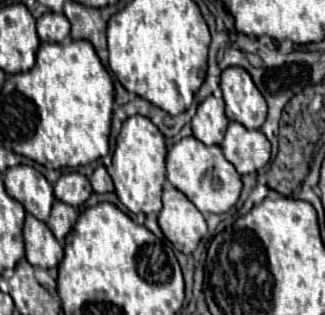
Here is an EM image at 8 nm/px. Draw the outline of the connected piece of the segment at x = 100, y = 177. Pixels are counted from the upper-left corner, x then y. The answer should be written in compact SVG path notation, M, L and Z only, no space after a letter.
M102 164L96 166L94 174L90 176L90 184L92 184L92 190L94 192L114 192L112 178L108 176L108 172L106 172L106 168Z

